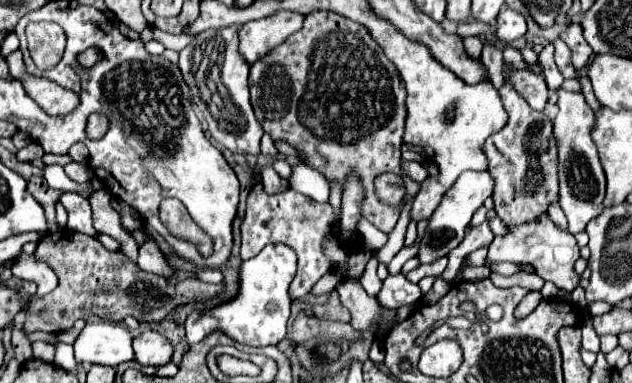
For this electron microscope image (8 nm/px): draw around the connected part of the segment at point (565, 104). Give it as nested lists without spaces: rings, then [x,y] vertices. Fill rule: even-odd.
[[[558,90],[558,116],[554,120],[554,134],[558,140],[558,174],[560,174],[560,208],[568,218],[570,234],[584,232],[586,224],[594,220],[604,210],[606,196],[606,176],[598,160],[596,146],[590,138],[590,128],[594,126],[594,112],[586,104],[584,94]]]

